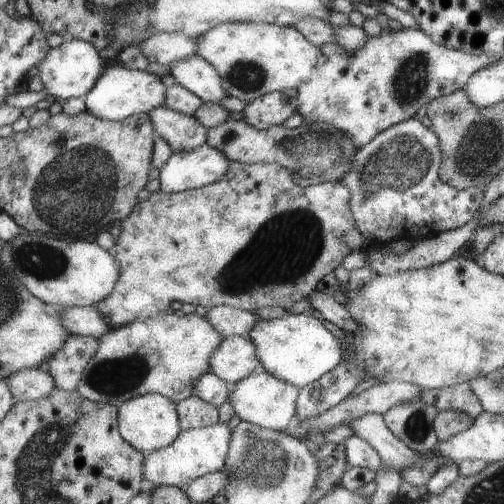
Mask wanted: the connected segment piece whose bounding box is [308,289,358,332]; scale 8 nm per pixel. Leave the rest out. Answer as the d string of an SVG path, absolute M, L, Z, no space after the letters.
M316 289L308 297L309 306L318 310L334 329L341 328L346 332L356 332L358 330L358 322L348 314L346 306L335 300L332 295L327 295Z

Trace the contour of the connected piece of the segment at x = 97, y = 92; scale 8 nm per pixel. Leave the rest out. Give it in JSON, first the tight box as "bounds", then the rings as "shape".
{"bounds":[86,63,166,121],"shape":[[[110,63],[94,90],[86,96],[88,111],[98,118],[111,121],[123,121],[134,114],[148,113],[166,102],[164,82],[156,74],[149,74],[141,69],[131,69],[126,64]]]}

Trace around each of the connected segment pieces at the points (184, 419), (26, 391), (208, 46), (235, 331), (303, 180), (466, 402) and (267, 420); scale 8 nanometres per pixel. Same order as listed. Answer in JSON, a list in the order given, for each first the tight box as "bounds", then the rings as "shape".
[{"bounds":[178,394,220,431],"shape":[[[193,394],[178,402],[178,411],[182,431],[206,428],[220,421],[219,408]]]},{"bounds":[6,367,58,403],"shape":[[[40,367],[20,370],[6,381],[12,388],[17,403],[48,398],[49,394],[54,394],[54,390],[58,387],[54,374]]]},{"bounds":[196,22,322,103],"shape":[[[222,22],[208,32],[200,34],[196,40],[198,40],[196,55],[204,58],[206,62],[211,62],[211,65],[216,67],[220,78],[222,78],[225,94],[247,103],[263,97],[266,93],[296,89],[304,80],[311,77],[312,70],[315,69],[316,62],[322,55],[320,47],[308,42],[300,30],[268,23]]]},{"bounds":[204,305,260,337],"shape":[[[232,305],[212,307],[208,309],[204,318],[208,318],[214,330],[218,330],[225,337],[246,336],[252,330],[252,326],[260,322],[260,318],[252,311],[238,310]]]},{"bounds":[206,119,359,187],"shape":[[[228,119],[218,126],[208,128],[206,144],[224,152],[232,162],[242,164],[276,163],[291,171],[295,182],[307,187],[321,182],[339,182],[353,168],[359,148],[354,146],[352,138],[348,138],[343,130],[334,128],[327,122],[316,124],[302,123],[298,128],[288,129],[282,125],[256,130],[247,122]]]},{"bounds":[419,383,484,419],"shape":[[[468,383],[436,389],[423,389],[419,401],[435,406],[439,411],[456,410],[464,412],[473,419],[484,412],[483,403],[472,392]]]},{"bounds":[226,369,301,431],"shape":[[[259,369],[243,378],[242,381],[231,385],[226,402],[232,404],[234,414],[238,415],[240,420],[268,430],[284,431],[290,419],[296,414],[296,402],[300,390],[301,388],[298,386],[292,386],[292,384],[268,374],[268,371]]]}]

